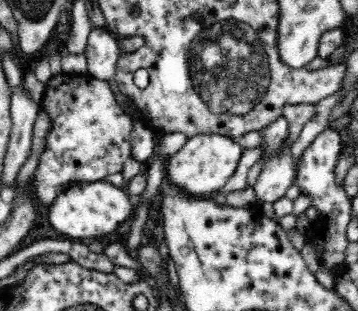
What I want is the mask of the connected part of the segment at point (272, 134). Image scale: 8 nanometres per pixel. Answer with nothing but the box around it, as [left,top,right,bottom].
[257,117,290,167]

